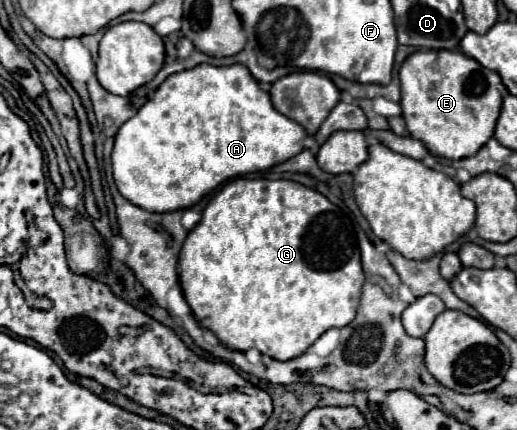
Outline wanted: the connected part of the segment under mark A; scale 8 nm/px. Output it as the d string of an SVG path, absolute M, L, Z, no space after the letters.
M196 65L170 75L154 91L154 97L120 127L112 151L114 181L118 191L130 199L130 203L146 211L166 213L188 209L228 179L264 171L296 157L304 149L306 137L308 133L304 127L274 109L270 93L258 87L258 81L246 71L246 67Z

